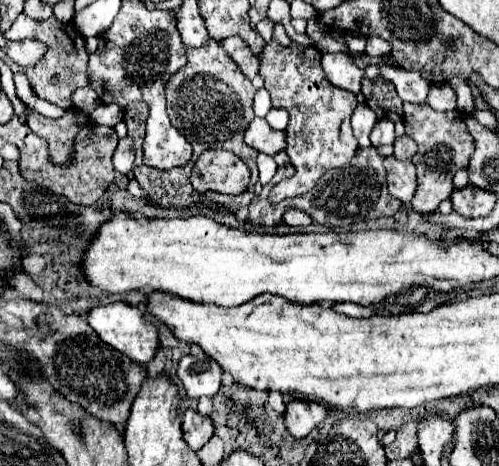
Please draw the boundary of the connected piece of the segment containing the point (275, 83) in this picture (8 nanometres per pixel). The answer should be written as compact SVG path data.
M270 41L260 63L260 75L264 77L264 87L272 97L272 107L284 107L290 113L290 123L286 127L286 153L296 169L294 177L284 179L270 191L270 203L310 191L326 171L346 167L358 149L350 129L350 117L356 109L356 95L346 89L332 87L326 81L320 67L322 55L298 55L296 47L298 45L282 47Z

